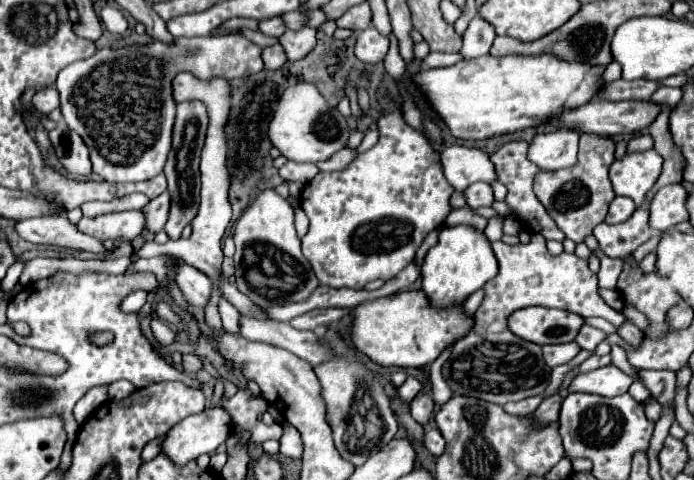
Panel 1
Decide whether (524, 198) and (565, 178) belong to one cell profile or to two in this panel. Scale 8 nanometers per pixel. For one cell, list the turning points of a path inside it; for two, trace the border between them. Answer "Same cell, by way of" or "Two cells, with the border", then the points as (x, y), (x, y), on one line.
Two cells, with the border (539, 171), (534, 179), (534, 193), (540, 200), (540, 203), (546, 208), (548, 215), (556, 222), (558, 229), (565, 235), (565, 238)

